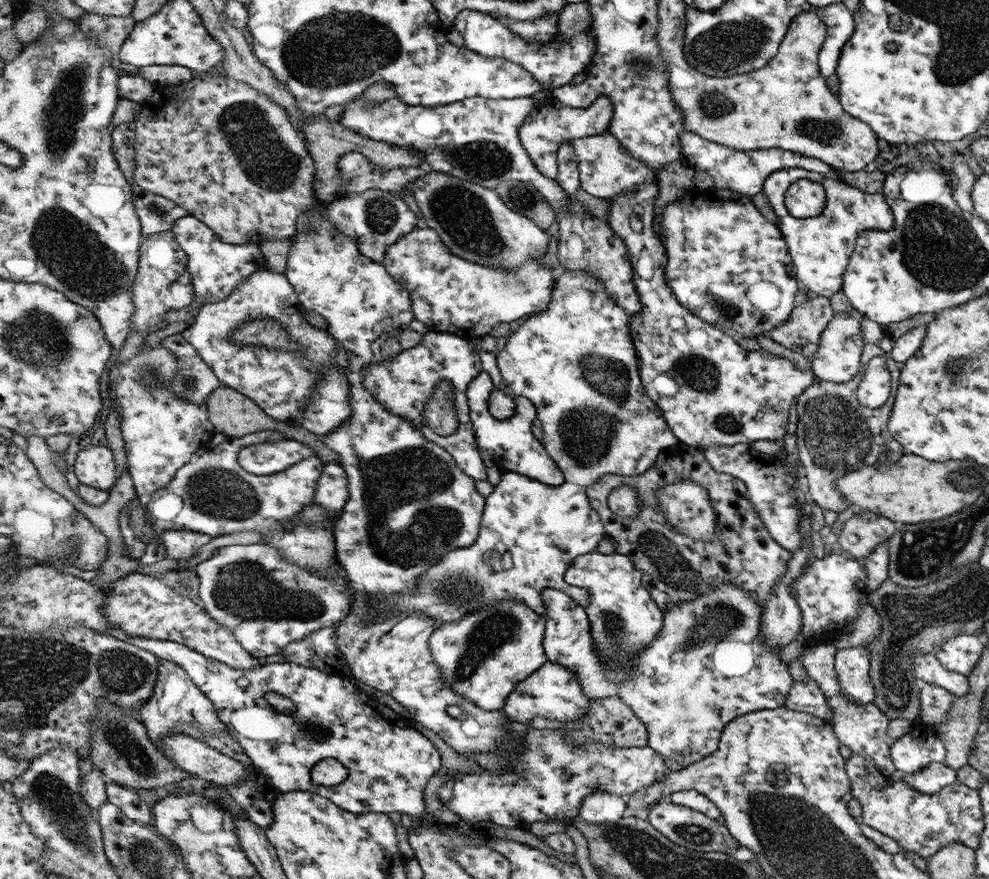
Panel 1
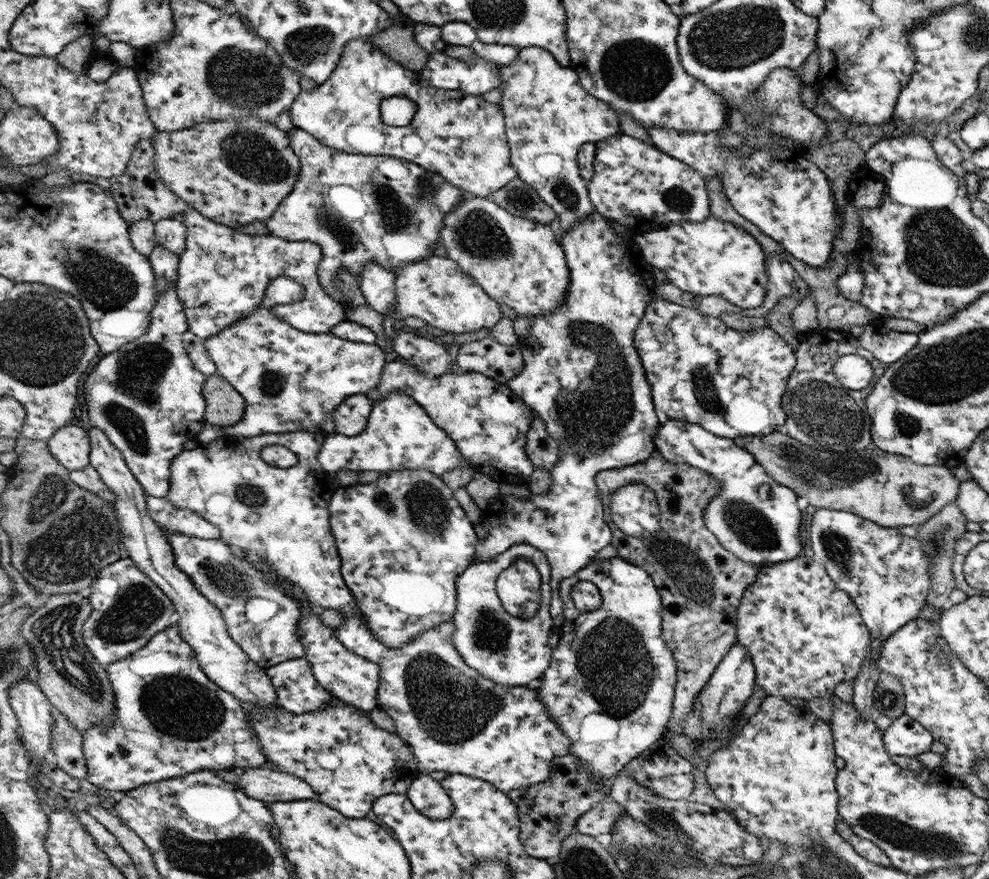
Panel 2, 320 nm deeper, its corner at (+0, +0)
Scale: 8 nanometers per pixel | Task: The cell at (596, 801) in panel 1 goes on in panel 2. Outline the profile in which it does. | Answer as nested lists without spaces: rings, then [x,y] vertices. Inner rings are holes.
[[[597,556],[574,576],[564,579],[559,591],[566,615],[561,624],[564,638],[555,648],[551,666],[535,684],[536,690],[556,724],[572,741],[568,754],[588,768],[590,778],[608,785],[636,756],[663,738],[674,710],[678,668],[671,647],[662,638],[661,596],[645,569],[620,557],[604,560]],[[584,580],[600,591],[601,610],[583,613],[575,607],[572,587]]]

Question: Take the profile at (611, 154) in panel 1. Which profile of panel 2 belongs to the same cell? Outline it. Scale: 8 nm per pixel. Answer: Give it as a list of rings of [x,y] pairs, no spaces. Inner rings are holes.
[[[622,132],[597,144],[595,176],[587,181],[591,200],[596,211],[625,226],[633,237],[684,220],[704,222],[711,216],[706,180],[691,165]]]

